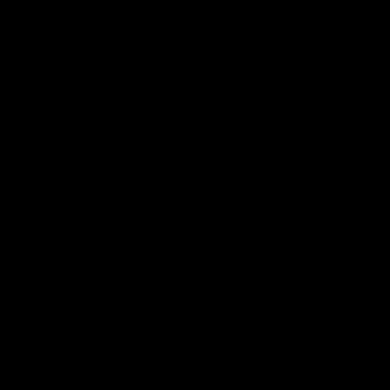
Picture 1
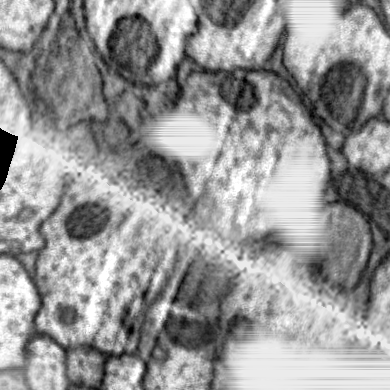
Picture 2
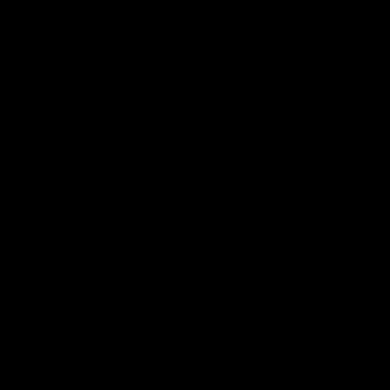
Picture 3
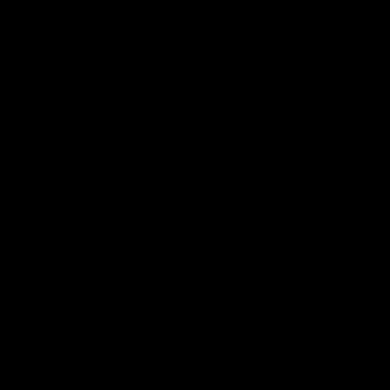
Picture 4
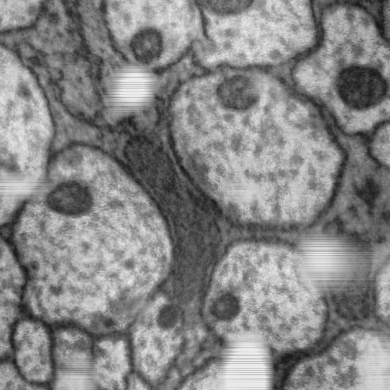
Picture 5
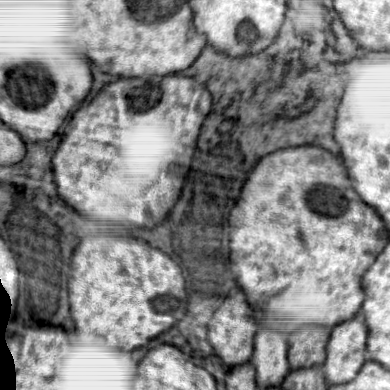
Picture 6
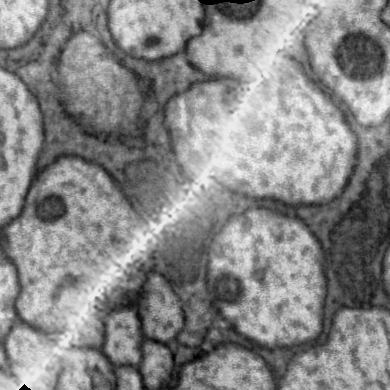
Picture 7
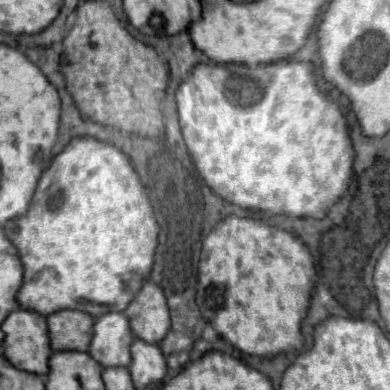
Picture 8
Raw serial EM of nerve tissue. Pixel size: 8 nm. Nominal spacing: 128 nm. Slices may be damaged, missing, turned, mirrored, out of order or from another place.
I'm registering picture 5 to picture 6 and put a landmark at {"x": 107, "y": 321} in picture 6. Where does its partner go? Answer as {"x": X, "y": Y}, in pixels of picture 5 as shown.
{"x": 282, "y": 323}

